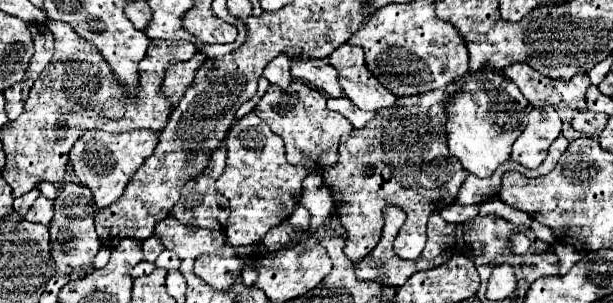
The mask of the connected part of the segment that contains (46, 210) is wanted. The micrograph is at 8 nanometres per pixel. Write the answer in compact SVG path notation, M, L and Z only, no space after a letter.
M39 196L33 206L29 208L29 212L25 214L25 220L29 222L41 222L41 224L49 224L53 218L53 200Z

